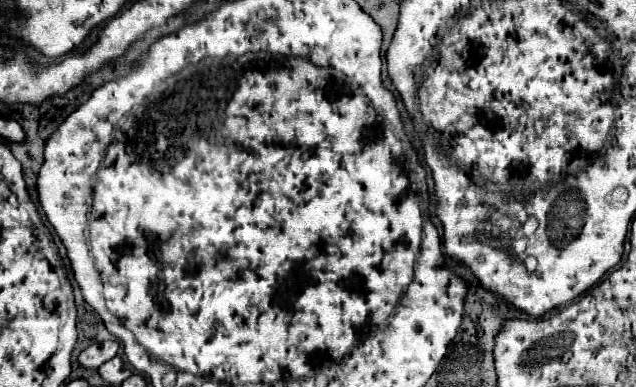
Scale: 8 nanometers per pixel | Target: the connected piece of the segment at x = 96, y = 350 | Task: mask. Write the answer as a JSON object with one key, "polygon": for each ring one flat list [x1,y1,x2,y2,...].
{"polygon":[[117,340,95,342,95,344,87,346,79,354,79,364,85,366,85,368,99,368,103,362,111,360,113,356,117,356,117,350,119,350,119,342]]}

